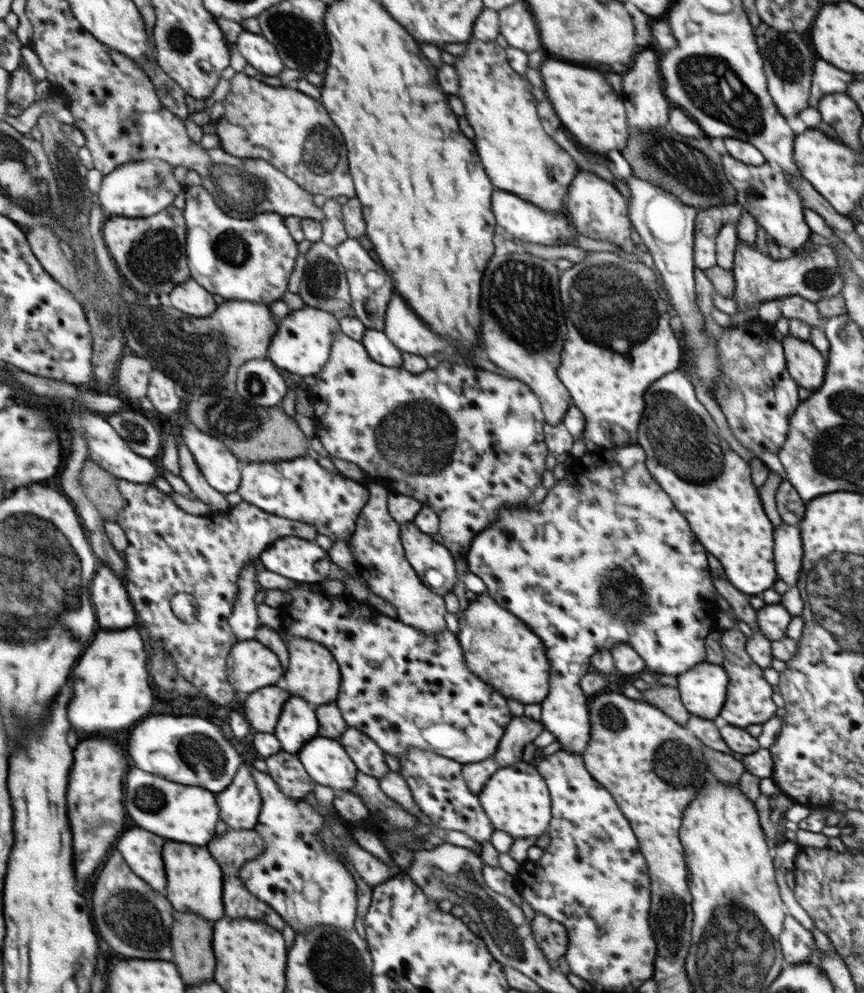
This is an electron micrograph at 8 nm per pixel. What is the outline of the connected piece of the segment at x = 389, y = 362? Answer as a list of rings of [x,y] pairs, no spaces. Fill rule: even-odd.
[[[367,329],[364,332],[361,344],[374,362],[387,367],[402,366],[402,351],[388,340],[383,331],[378,332],[377,329]]]

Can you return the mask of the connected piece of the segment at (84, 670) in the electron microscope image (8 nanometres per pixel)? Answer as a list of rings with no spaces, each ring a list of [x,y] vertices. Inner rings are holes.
[[[136,626],[124,630],[100,629],[86,656],[72,670],[74,702],[69,704],[70,724],[84,734],[110,734],[142,720],[152,708],[146,646]]]

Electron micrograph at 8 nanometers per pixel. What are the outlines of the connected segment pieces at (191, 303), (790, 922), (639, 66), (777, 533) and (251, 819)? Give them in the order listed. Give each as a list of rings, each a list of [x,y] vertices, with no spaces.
[[[192,279],[185,280],[178,288],[174,288],[169,297],[172,300],[172,307],[186,316],[207,318],[216,310],[212,294]]]
[[[789,913],[785,916],[779,943],[785,964],[807,963],[808,956],[812,953],[812,948],[815,947],[812,931],[804,928]]]
[[[642,52],[638,54],[634,60],[634,66],[630,68],[630,72],[624,76],[624,92],[628,96],[626,102],[630,102],[630,106],[626,106],[628,112],[628,122],[630,126],[638,128],[638,130],[650,130],[650,128],[658,128],[664,126],[668,120],[668,110],[670,110],[670,102],[666,98],[663,91],[663,80],[660,74],[659,58],[656,52]]]
[[[783,522],[774,530],[774,566],[779,579],[794,586],[803,561],[801,530]]]
[[[242,764],[237,778],[218,793],[218,800],[222,800],[222,822],[228,824],[229,829],[252,830],[257,826],[262,801],[246,764]]]

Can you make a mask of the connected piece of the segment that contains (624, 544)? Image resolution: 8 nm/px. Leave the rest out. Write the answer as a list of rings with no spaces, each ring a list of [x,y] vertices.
[[[638,444],[586,452],[582,457],[573,459],[570,469],[565,472],[565,478],[547,489],[548,493],[542,502],[535,503],[530,500],[524,504],[499,508],[495,521],[474,535],[471,547],[465,557],[469,572],[479,576],[485,582],[486,593],[494,599],[494,602],[527,624],[527,627],[538,636],[543,642],[543,646],[546,647],[546,656],[550,660],[550,690],[546,699],[540,704],[540,723],[546,730],[552,732],[556,742],[561,744],[560,750],[572,752],[572,754],[578,752],[576,756],[584,754],[584,748],[590,740],[591,728],[590,722],[588,722],[588,706],[586,706],[588,699],[582,691],[580,682],[588,670],[593,670],[590,658],[597,650],[605,648],[610,651],[613,646],[627,642],[642,657],[645,667],[651,670],[652,674],[678,677],[693,666],[705,661],[704,640],[711,633],[710,628],[717,626],[720,609],[716,598],[719,594],[714,586],[712,574],[708,570],[706,550],[704,550],[702,543],[698,542],[698,537],[694,536],[686,517],[682,516],[670,496],[658,485],[658,482],[654,481],[645,462],[645,450],[642,450]]]

